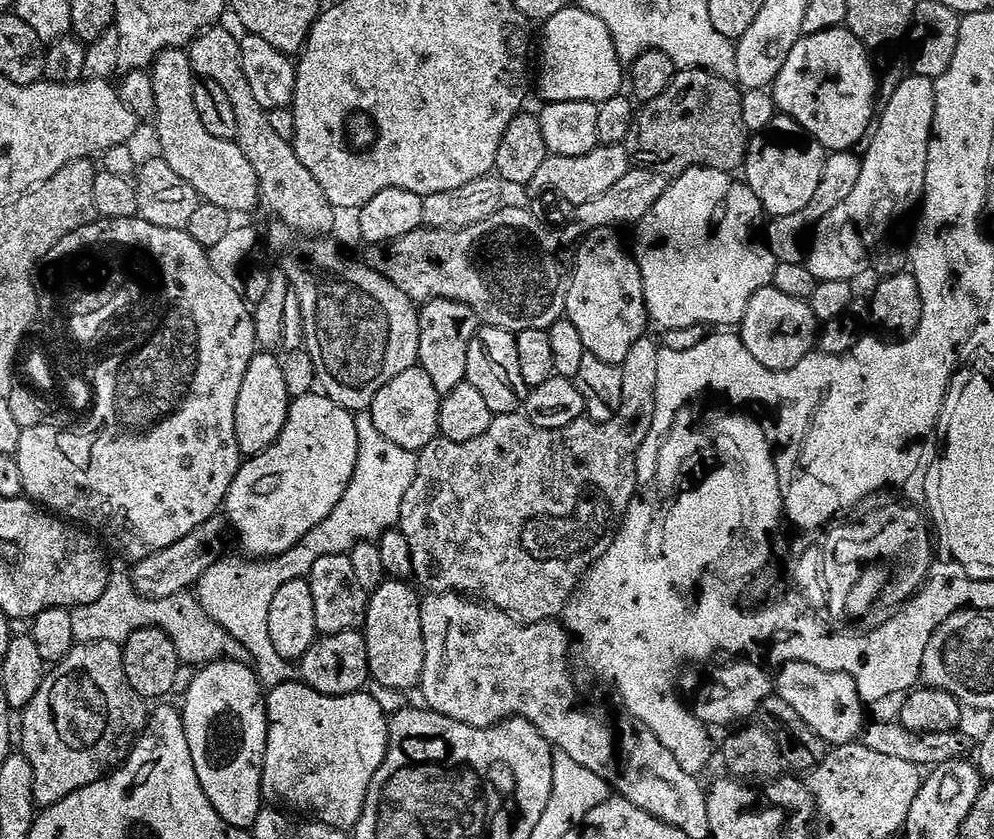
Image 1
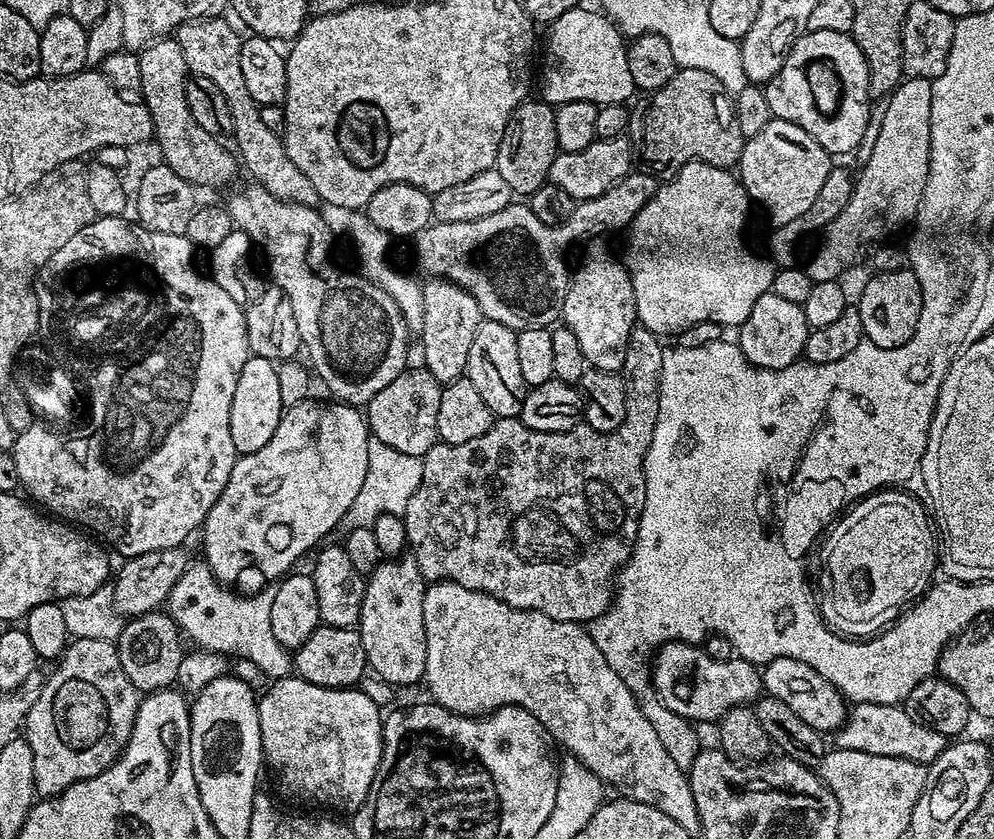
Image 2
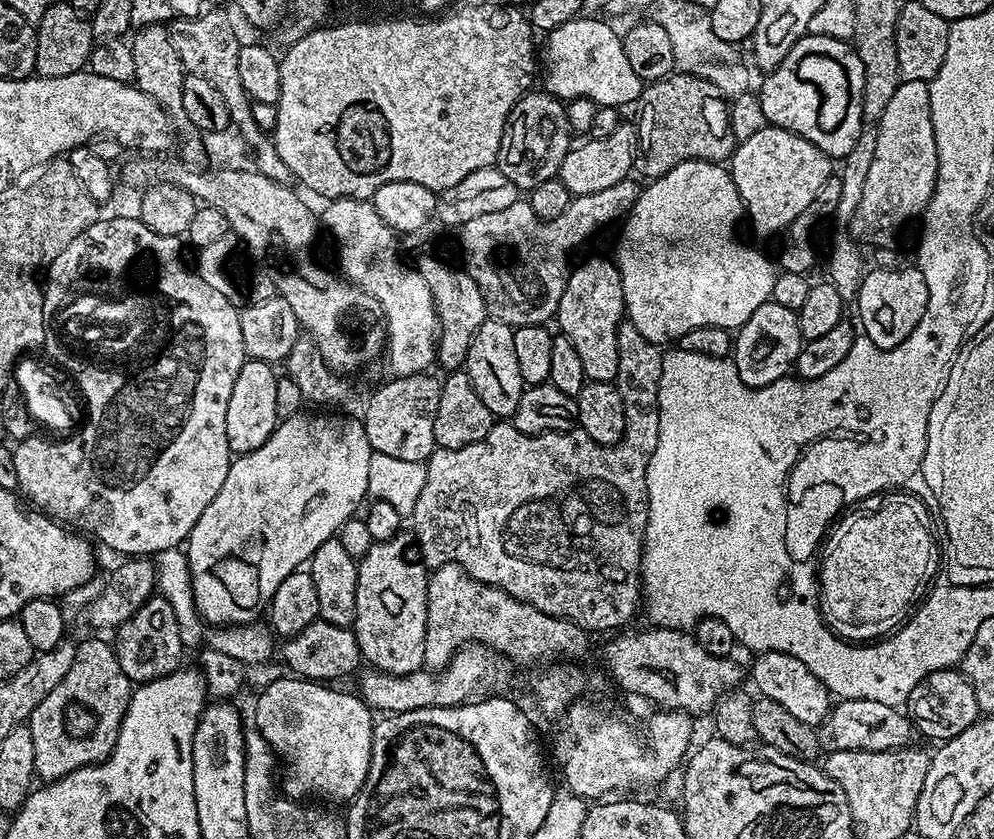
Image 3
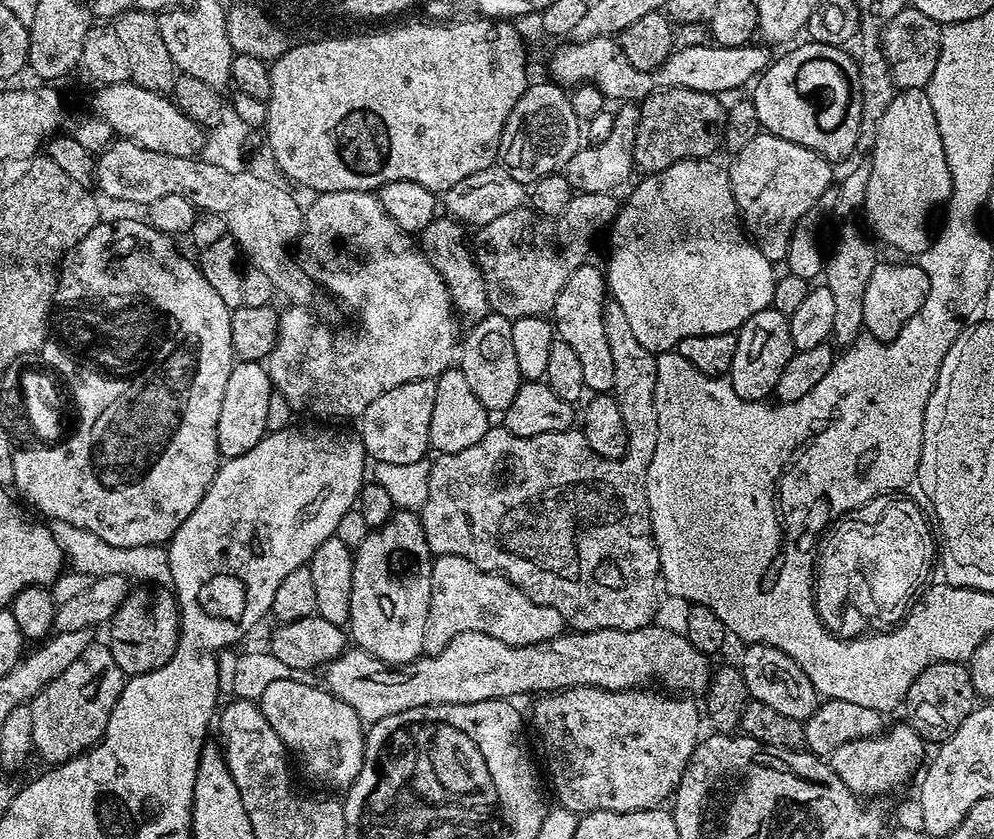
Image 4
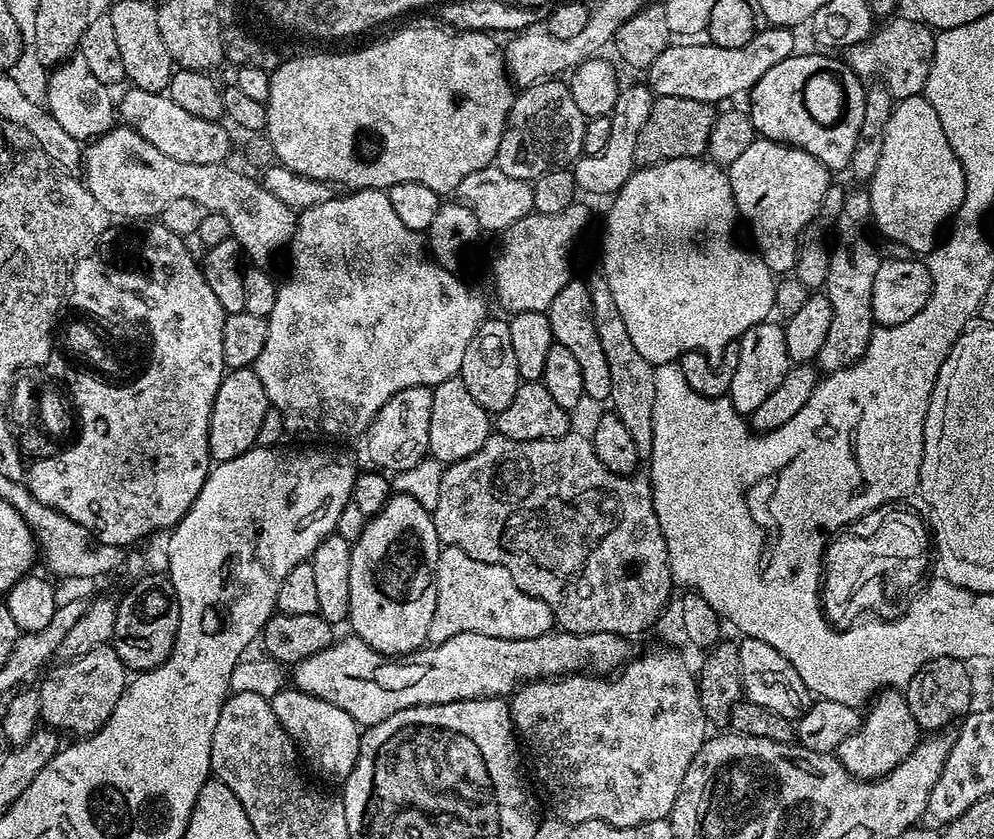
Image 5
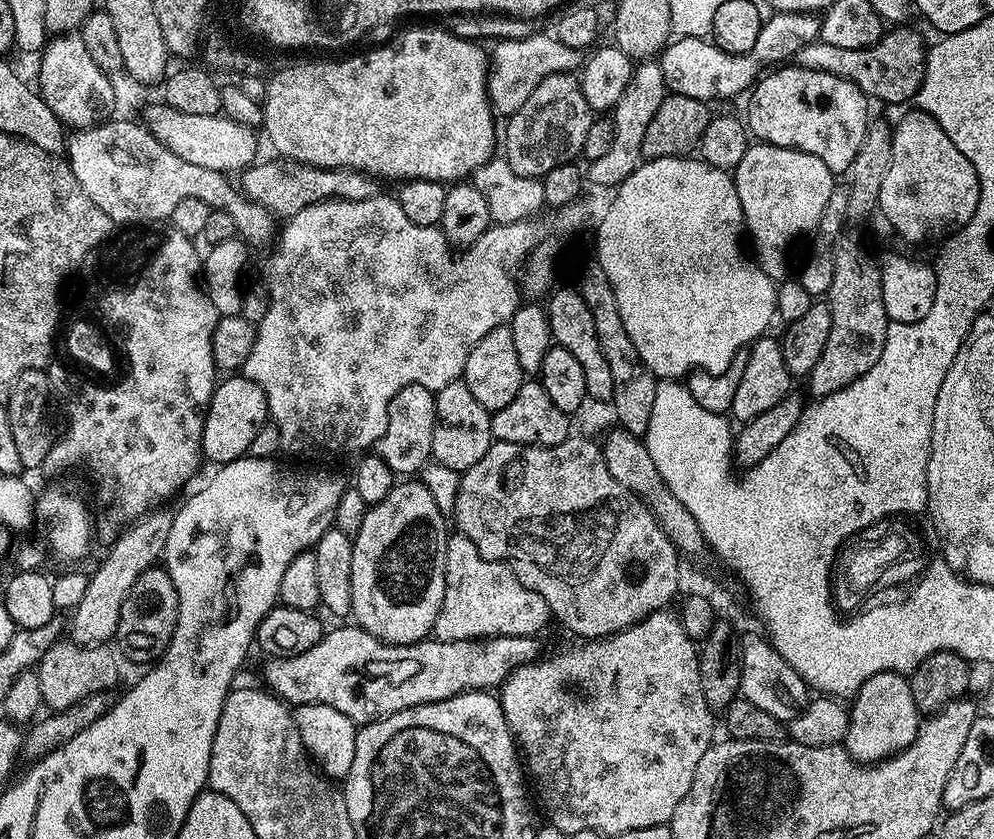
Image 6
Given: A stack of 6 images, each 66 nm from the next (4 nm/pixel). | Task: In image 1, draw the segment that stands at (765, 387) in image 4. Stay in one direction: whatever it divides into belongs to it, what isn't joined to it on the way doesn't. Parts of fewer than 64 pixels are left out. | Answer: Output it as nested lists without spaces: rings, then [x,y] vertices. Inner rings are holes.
[[[771,286],[754,290],[738,325],[738,335],[746,350],[750,350],[762,366],[774,370],[794,366],[807,352],[813,351],[817,331],[818,321],[807,300],[790,298],[790,294],[782,294],[782,290]]]

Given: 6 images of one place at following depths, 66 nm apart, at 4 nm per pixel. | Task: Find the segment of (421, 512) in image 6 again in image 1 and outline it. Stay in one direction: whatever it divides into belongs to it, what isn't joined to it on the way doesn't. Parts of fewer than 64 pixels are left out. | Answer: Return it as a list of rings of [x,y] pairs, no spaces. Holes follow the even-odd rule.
[[[386,578],[370,593],[362,631],[366,638],[368,675],[375,683],[401,690],[419,685],[424,657],[421,603],[421,593],[408,580]]]

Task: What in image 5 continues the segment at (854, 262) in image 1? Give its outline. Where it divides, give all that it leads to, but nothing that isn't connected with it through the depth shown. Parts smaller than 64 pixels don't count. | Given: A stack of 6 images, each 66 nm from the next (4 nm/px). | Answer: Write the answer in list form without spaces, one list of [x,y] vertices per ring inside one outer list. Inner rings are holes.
[[[911,96],[893,103],[890,122],[886,122],[882,140],[882,158],[878,158],[878,166],[871,180],[867,181],[866,191],[872,207],[871,223],[874,226],[876,223],[876,228],[884,235],[885,241],[902,242],[902,246],[910,246],[914,254],[927,254],[936,247],[936,231],[944,223],[945,227],[962,206],[962,198],[966,194],[966,178],[962,162],[954,154],[946,138],[946,130],[942,130],[938,110],[930,106],[927,96]]]

